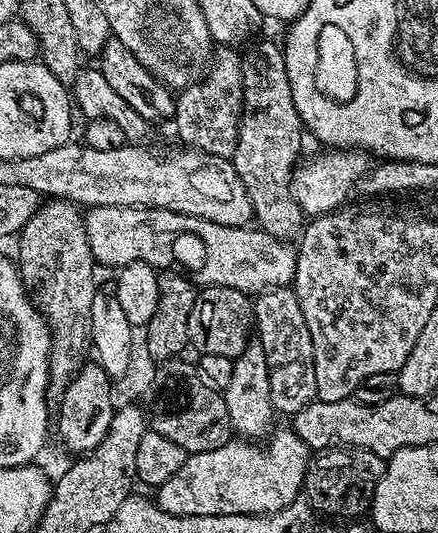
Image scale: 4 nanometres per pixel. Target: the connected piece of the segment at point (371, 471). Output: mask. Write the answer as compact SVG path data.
M362 447L330 448L316 454L305 471L303 493L319 511L329 515L359 517L370 508L375 485L385 472L384 456Z

